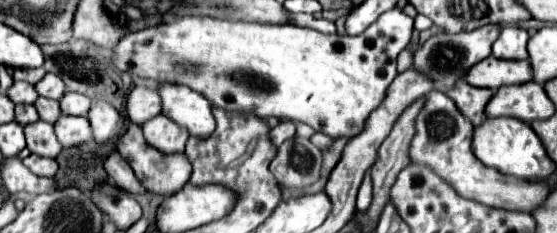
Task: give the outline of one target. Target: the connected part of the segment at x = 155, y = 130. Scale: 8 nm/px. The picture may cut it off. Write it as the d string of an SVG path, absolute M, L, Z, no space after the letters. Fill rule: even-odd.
M158 114L150 122L142 124L144 128L144 138L150 146L158 148L164 154L174 154L174 152L184 152L186 140L188 140L188 130L178 126L174 120L166 118L164 114Z

